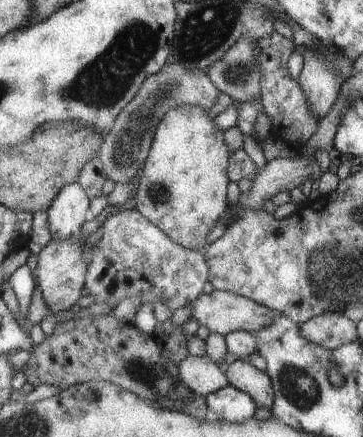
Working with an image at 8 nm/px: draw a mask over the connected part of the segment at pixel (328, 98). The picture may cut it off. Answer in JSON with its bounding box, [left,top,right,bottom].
[297,51,341,117]

